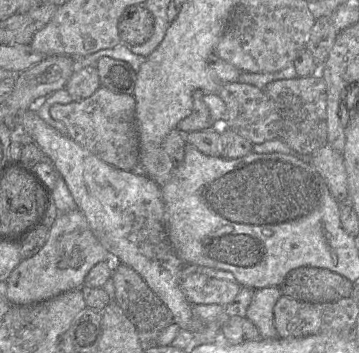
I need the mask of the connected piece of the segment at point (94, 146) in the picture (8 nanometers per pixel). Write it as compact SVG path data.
M100 87L89 98L66 105L53 105L50 115L62 122L68 136L103 162L125 171L139 171L140 148L133 95L114 93Z

